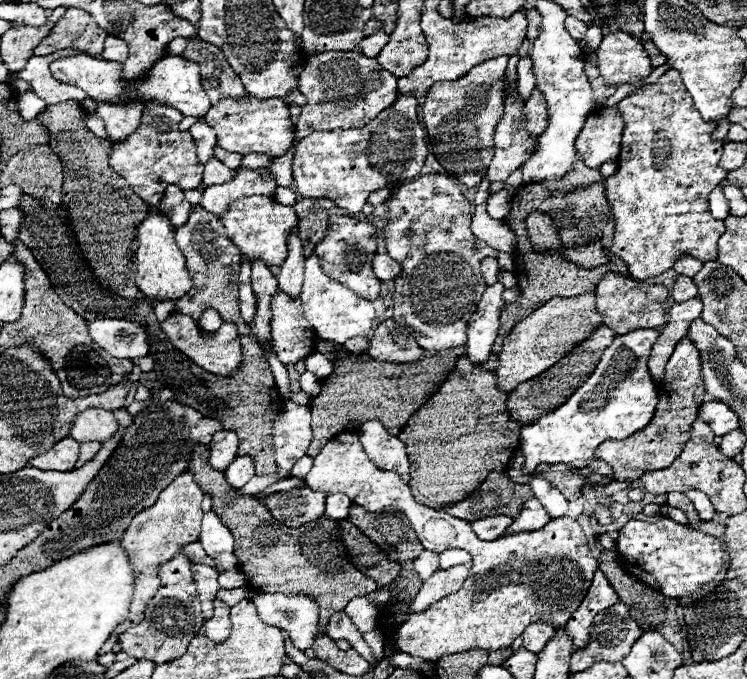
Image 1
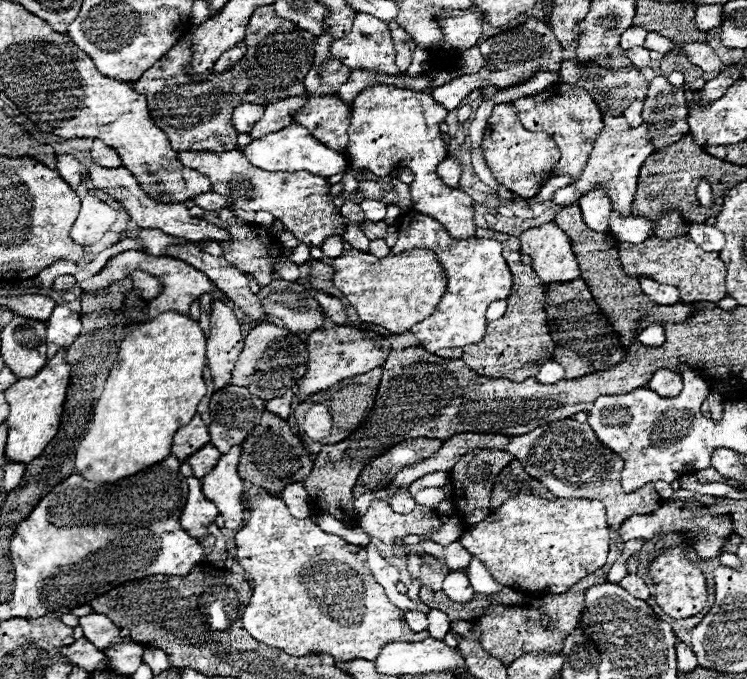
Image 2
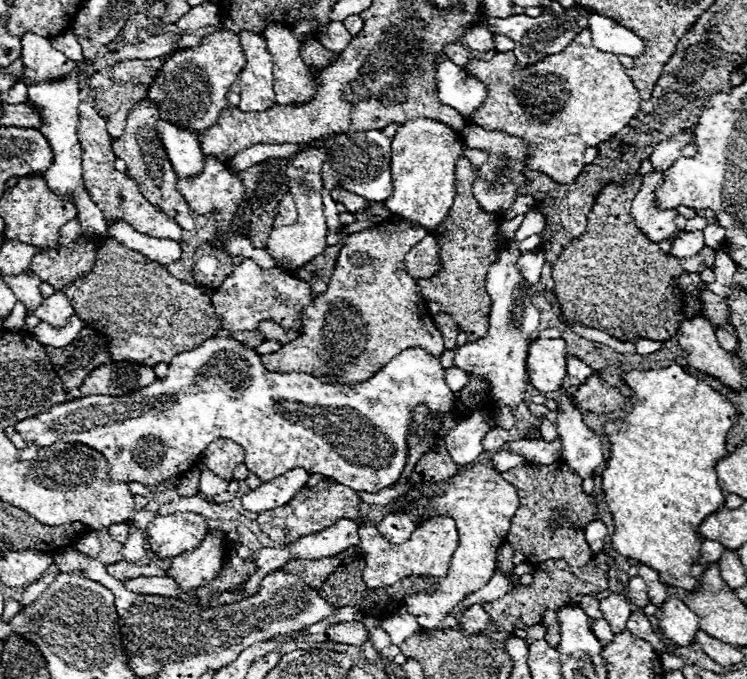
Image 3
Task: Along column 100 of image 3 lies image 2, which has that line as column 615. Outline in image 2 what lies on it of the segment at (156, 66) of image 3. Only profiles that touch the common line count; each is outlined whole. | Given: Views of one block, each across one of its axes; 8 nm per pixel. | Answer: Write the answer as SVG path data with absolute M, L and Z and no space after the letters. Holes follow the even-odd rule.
M564 60L560 66L560 82L574 82L582 88L586 88L592 98L600 104L600 108L608 114L622 114L622 110L626 110L626 106L630 106L630 102L634 100L644 100L646 98L646 90L648 90L648 82L646 78L636 70L636 68L602 68L602 66L578 66L578 62L574 60ZM600 98L604 98L600 102Z

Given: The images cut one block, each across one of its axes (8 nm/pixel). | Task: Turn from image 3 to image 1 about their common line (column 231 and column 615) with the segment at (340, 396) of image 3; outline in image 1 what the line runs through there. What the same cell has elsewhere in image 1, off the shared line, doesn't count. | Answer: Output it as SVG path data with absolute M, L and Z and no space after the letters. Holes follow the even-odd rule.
M638 329L630 332L630 334L616 336L614 342L604 350L592 376L558 410L554 410L552 414L546 414L538 422L526 424L522 428L522 434L520 434L520 446L522 446L522 452L526 456L522 470L526 470L530 474L536 470L538 462L572 464L576 468L584 468L590 460L596 458L594 450L600 446L600 442L624 440L624 438L632 436L634 432L646 428L650 424L650 420L654 418L656 404L658 404L656 386L654 386L650 372L648 372L648 366L646 366L648 356L650 356L650 346L654 346L658 336L660 336L660 332L655 329Z

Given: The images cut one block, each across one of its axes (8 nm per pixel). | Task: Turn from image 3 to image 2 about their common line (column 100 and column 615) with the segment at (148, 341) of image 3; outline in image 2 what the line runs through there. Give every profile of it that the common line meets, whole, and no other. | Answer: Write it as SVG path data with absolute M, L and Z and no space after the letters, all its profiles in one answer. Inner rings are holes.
M578 204L562 208L556 214L554 222L570 236L572 250L574 250L576 260L578 260L580 270L582 270L582 278L586 280L596 304L600 306L600 310L604 312L608 322L620 334L620 340L622 340L624 348L628 348L636 340L638 330L644 330L646 326L682 322L682 320L688 320L692 314L698 312L696 306L684 304L684 302L678 302L674 306L658 306L656 302L650 302L650 298L642 292L640 282L636 278L630 278L622 270L620 258L618 258L618 242L614 242L614 236L588 230L588 226L582 220L582 212L580 212Z

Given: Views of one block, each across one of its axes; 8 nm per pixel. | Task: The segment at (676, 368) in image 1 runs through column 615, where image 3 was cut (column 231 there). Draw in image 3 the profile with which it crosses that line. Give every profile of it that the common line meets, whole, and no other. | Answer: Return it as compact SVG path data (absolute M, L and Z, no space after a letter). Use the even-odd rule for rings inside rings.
M228 438L214 440L200 456L200 468L208 468L220 478L232 480L234 466L244 462L244 450Z

